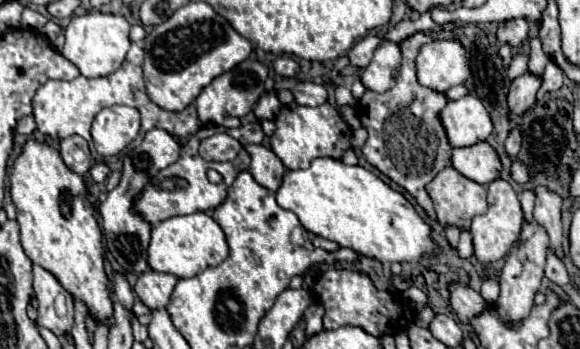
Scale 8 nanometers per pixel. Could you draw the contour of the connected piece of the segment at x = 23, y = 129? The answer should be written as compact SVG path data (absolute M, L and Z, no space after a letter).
M30 115L30 117L22 117L20 121L18 121L18 127L16 127L16 133L22 133L22 135L32 135L36 131L36 121L34 121L34 117Z

